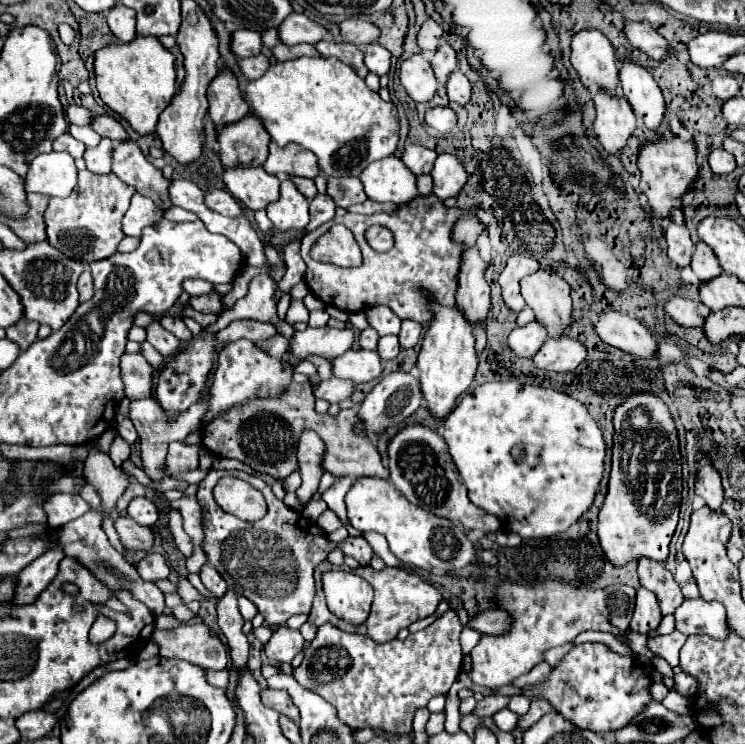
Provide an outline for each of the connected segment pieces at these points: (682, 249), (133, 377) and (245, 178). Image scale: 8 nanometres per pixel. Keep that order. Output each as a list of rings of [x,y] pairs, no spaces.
[[[671,221],[667,225],[665,239],[669,245],[669,259],[681,269],[689,267],[693,255],[693,241],[689,237],[689,229],[685,225],[677,225]]]
[[[123,353],[121,375],[125,383],[125,395],[129,399],[143,399],[151,395],[153,389],[153,367],[139,353]]]
[[[261,167],[225,169],[223,181],[227,191],[251,211],[265,209],[279,199],[279,177],[265,173]]]

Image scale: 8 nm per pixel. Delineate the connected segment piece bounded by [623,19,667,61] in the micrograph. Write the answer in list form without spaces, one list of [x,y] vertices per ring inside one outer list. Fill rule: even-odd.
[[[625,19],[623,31],[629,43],[635,49],[647,53],[651,59],[661,61],[667,55],[667,41],[649,23],[635,23],[635,21]]]

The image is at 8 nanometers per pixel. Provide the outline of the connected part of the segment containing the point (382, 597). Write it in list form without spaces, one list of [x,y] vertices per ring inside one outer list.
[[[325,560],[317,566],[314,572],[316,595],[311,613],[309,613],[309,623],[317,625],[317,627],[323,625],[323,623],[333,623],[335,627],[339,627],[339,629],[343,629],[343,631],[349,631],[349,633],[363,633],[363,635],[369,635],[371,639],[375,639],[377,643],[383,643],[383,641],[395,639],[395,635],[397,635],[401,629],[409,627],[409,625],[415,623],[417,619],[423,619],[423,617],[431,615],[431,613],[437,609],[439,601],[441,601],[441,593],[439,593],[433,585],[425,583],[421,577],[417,577],[417,575],[413,575],[413,573],[407,573],[405,569],[385,567],[385,569],[381,569],[381,571],[375,571],[371,565],[367,565],[367,567],[357,567],[355,573],[357,573],[359,577],[363,577],[365,581],[369,581],[371,587],[375,589],[375,599],[373,599],[371,613],[369,613],[369,617],[367,617],[367,621],[361,623],[361,625],[354,626],[342,619],[337,619],[327,607],[321,582],[321,574],[334,569],[352,571],[352,569],[348,568],[346,565],[338,567],[331,564],[328,560]]]

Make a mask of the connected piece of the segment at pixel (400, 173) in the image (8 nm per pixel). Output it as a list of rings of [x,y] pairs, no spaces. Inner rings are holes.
[[[387,157],[371,163],[363,169],[359,177],[365,189],[367,199],[377,203],[407,203],[407,199],[415,199],[417,185],[415,175],[399,163],[397,157]]]

